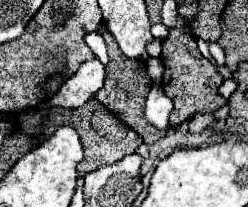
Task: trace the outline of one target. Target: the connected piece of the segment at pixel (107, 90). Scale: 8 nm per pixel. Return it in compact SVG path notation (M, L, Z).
M101 23L101 27L97 29L99 35L103 35L105 43L107 43L107 49L109 49L109 65L105 67L107 69L107 75L105 75L105 85L97 91L97 99L111 111L115 113L123 123L127 123L129 127L133 127L147 145L155 143L159 137L165 135L165 131L159 131L155 129L147 119L145 119L145 99L147 99L147 93L151 89L151 79L147 75L147 65L145 61L137 61L137 59L129 59L121 53L121 49L117 47L113 35L107 31L107 27Z

